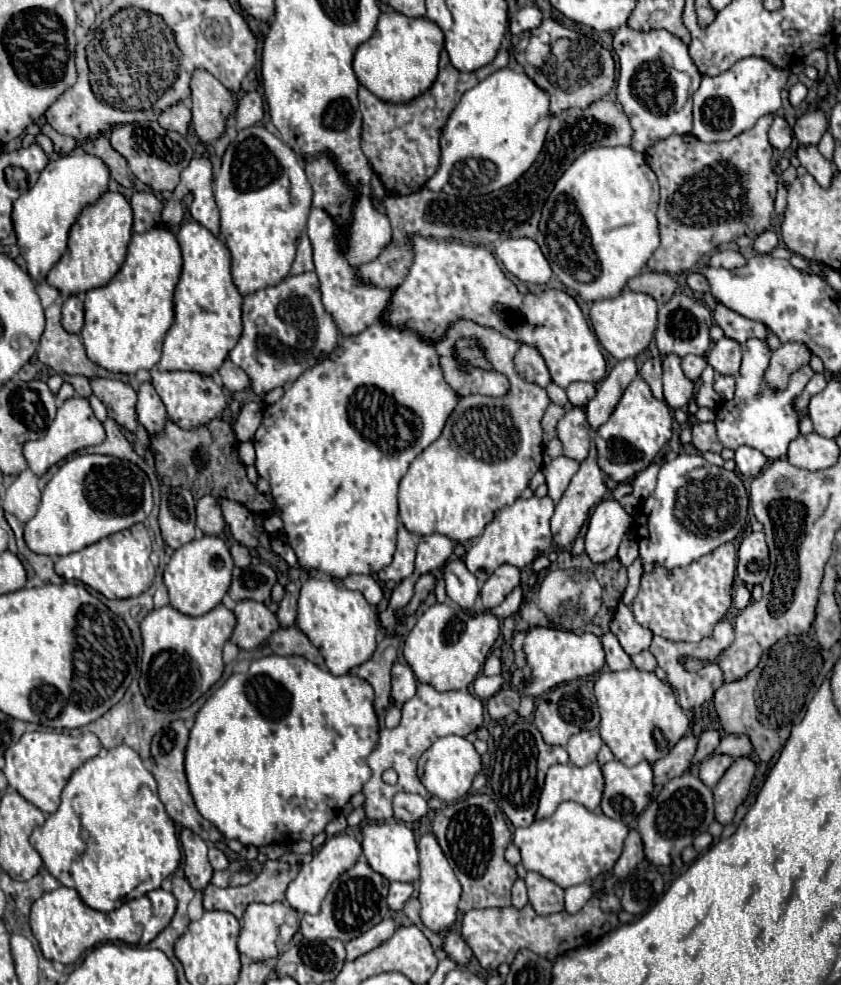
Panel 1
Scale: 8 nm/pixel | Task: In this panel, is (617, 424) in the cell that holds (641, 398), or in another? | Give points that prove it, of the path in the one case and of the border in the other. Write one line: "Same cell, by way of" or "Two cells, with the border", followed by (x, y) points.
Same cell, by way of (629, 411)

